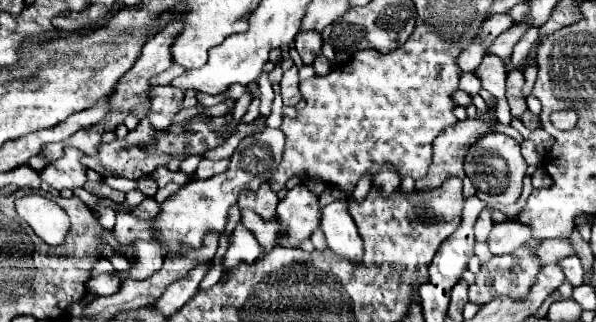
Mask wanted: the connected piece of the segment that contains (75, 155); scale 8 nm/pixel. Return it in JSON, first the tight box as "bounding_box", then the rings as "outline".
{"bounding_box":[39,148,87,190],"outline":[[[65,148],[63,156],[51,164],[47,164],[39,176],[55,190],[73,190],[81,188],[87,182],[87,168],[81,164],[83,152],[75,148]]]}

